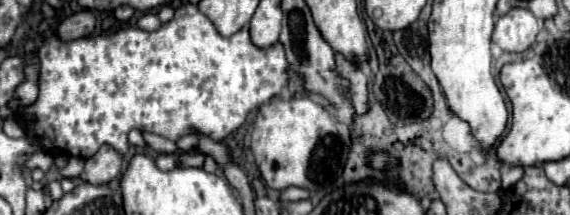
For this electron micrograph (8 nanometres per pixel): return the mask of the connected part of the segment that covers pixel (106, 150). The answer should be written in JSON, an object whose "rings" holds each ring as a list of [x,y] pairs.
{"rings":[[[103,145],[97,151],[97,155],[91,161],[87,161],[85,171],[81,173],[81,179],[87,183],[93,183],[93,185],[109,183],[111,179],[115,179],[119,175],[121,163],[123,163],[123,157],[109,145]]]}

